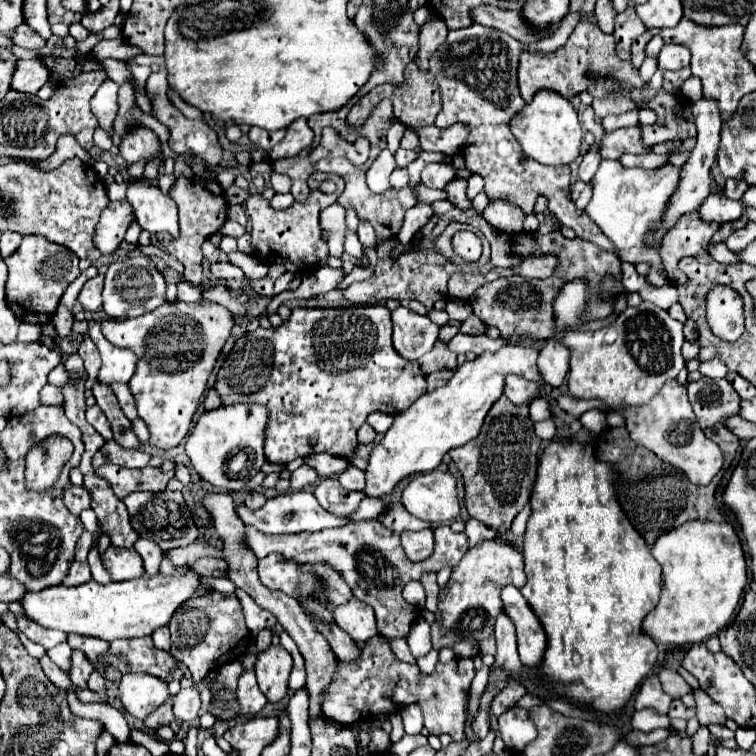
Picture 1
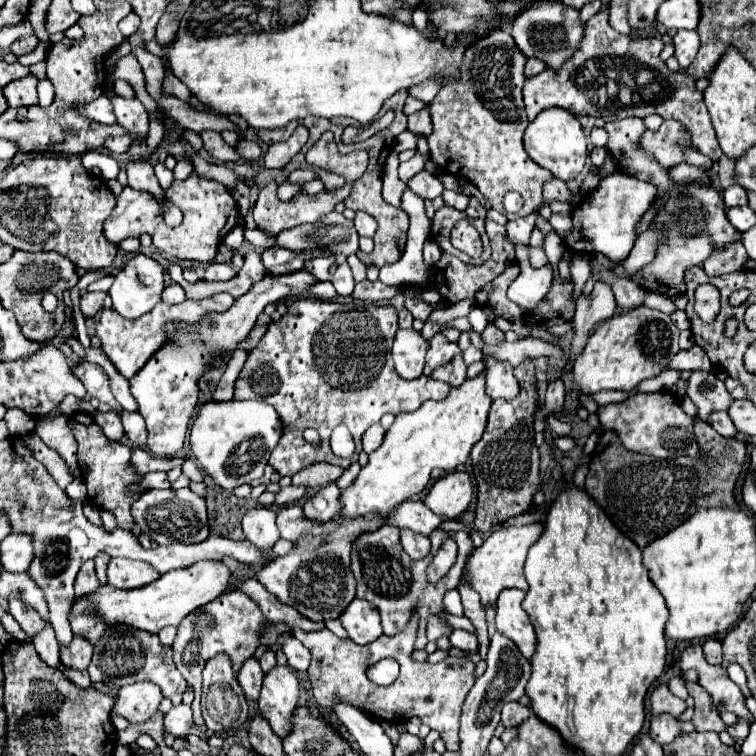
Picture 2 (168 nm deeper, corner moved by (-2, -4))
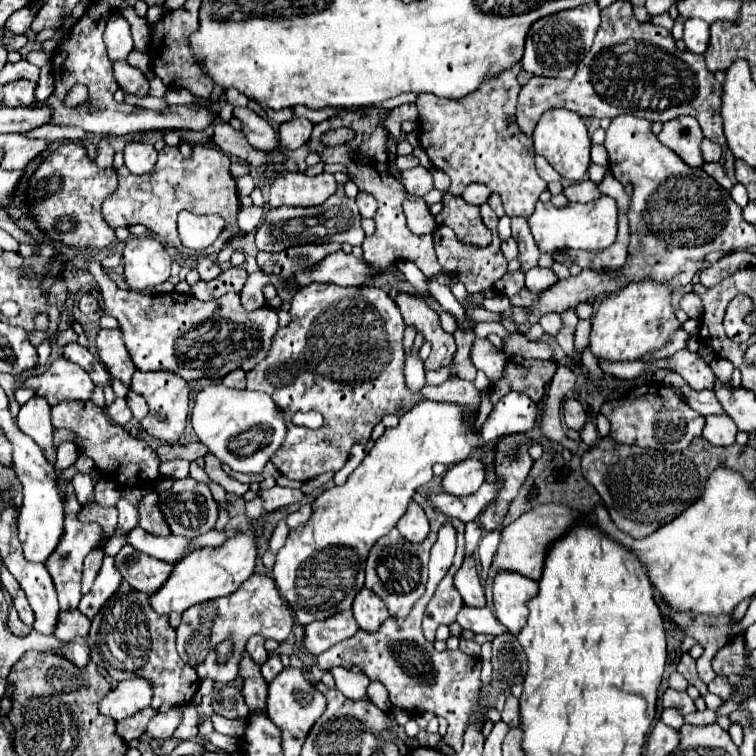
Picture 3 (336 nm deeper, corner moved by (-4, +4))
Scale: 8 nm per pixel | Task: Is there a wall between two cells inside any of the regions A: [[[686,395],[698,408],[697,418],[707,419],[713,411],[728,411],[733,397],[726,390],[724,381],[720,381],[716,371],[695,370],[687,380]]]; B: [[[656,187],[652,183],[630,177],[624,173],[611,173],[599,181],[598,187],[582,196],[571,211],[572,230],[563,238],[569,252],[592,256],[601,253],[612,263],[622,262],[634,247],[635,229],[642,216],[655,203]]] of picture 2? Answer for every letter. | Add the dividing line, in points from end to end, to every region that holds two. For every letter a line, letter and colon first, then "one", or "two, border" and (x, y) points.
A: one
B: one

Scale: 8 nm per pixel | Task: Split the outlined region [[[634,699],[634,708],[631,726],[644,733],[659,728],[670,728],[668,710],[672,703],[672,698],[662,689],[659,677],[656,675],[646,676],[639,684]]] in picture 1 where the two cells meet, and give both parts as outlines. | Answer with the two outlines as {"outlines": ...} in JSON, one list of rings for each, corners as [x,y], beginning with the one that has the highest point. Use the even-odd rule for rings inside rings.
{"outlines":[[[[656,675],[646,676],[639,684],[634,699],[636,710],[649,708],[654,709],[660,715],[666,715],[672,703],[672,698],[662,689],[659,677]]],[[[644,708],[635,710],[632,715],[631,726],[633,729],[639,729],[644,733],[648,733],[652,730],[659,728],[670,728],[670,720],[668,714],[660,715],[654,711],[654,709]]]]}

